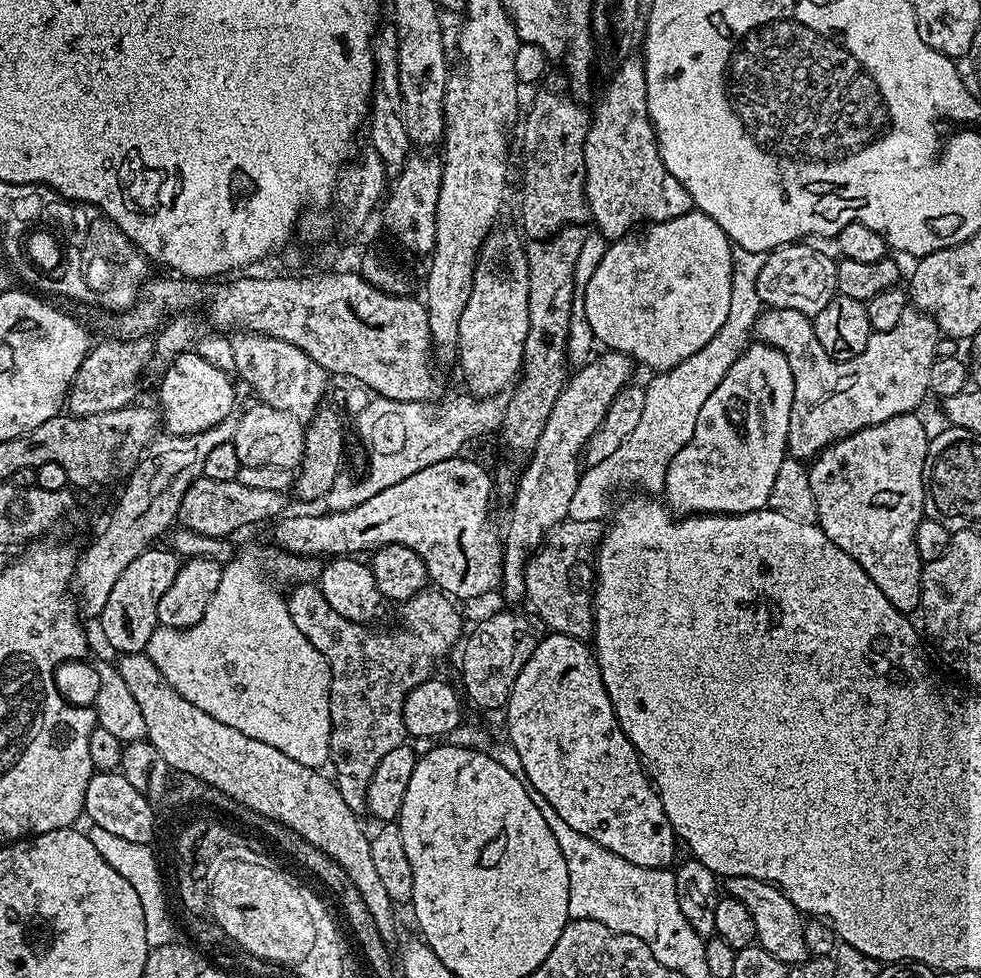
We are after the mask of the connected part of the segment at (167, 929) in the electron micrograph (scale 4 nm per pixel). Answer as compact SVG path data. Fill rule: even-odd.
M92 826L87 829L86 835L90 842L94 842L94 850L102 854L130 886L138 894L138 902L142 902L142 918L146 918L146 942L149 946L166 946L169 943L172 932L172 912L168 909L168 896L164 893L164 880L160 877L160 868L156 865L156 856L149 845L138 842L126 842L126 838L118 838L118 834L109 834L108 831Z

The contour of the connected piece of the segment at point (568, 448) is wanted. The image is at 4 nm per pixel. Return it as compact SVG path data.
M606 350L598 356L582 364L565 381L549 418L546 418L541 437L527 457L528 465L515 481L511 497L512 517L508 520L508 529L502 532L504 569L500 575L502 593L512 604L524 600L524 571L528 557L543 544L555 524L568 519L568 507L580 481L584 445L600 429L610 402L627 387L633 370L636 370L632 357L621 352Z

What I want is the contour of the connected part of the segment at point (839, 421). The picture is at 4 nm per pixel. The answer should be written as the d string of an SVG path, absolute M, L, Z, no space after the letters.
M909 306L894 330L873 332L862 354L852 356L849 360L837 360L829 356L828 351L818 342L816 325L809 316L789 308L768 308L756 317L754 336L759 343L777 348L789 360L790 370L793 371L794 396L787 451L795 459L808 462L835 440L846 438L863 428L878 426L895 416L915 413L924 396L929 395L930 366L936 360L936 347L942 333L932 317L915 306Z

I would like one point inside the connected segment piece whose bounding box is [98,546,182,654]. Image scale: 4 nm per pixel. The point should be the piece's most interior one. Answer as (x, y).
(128, 621)

